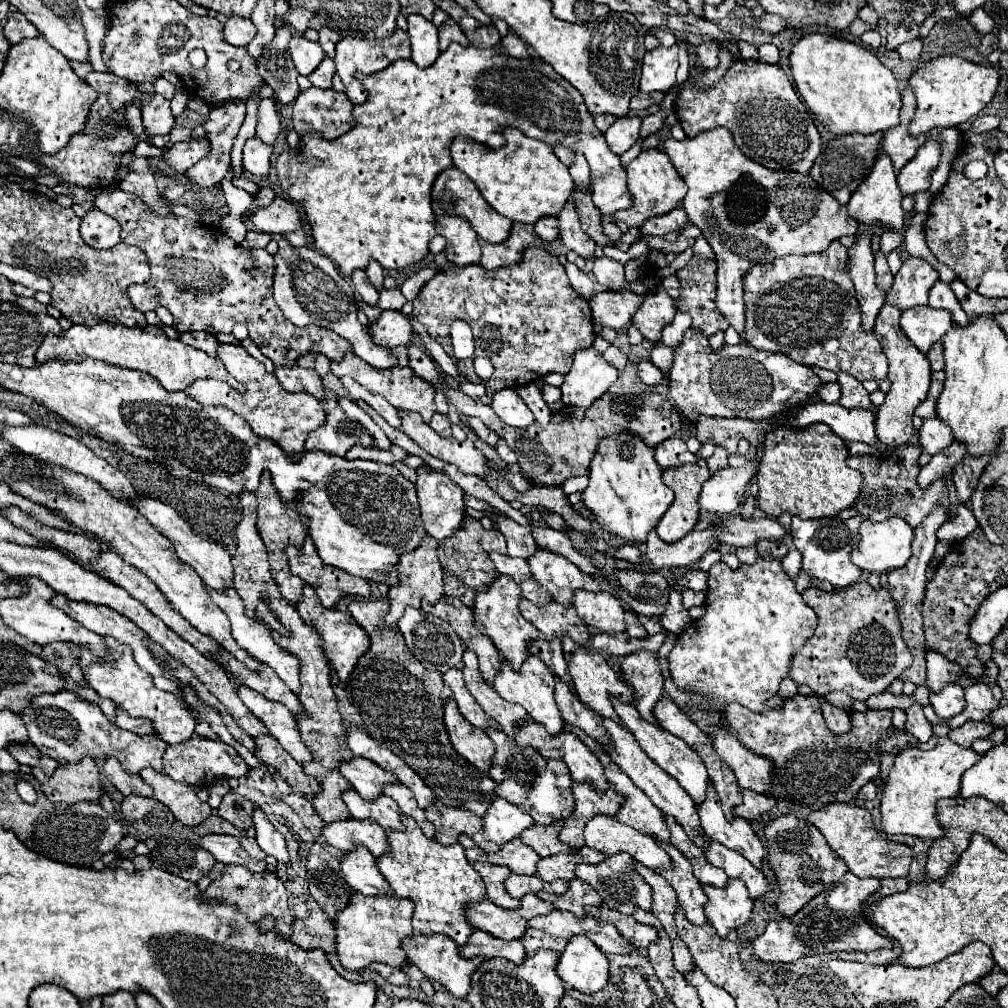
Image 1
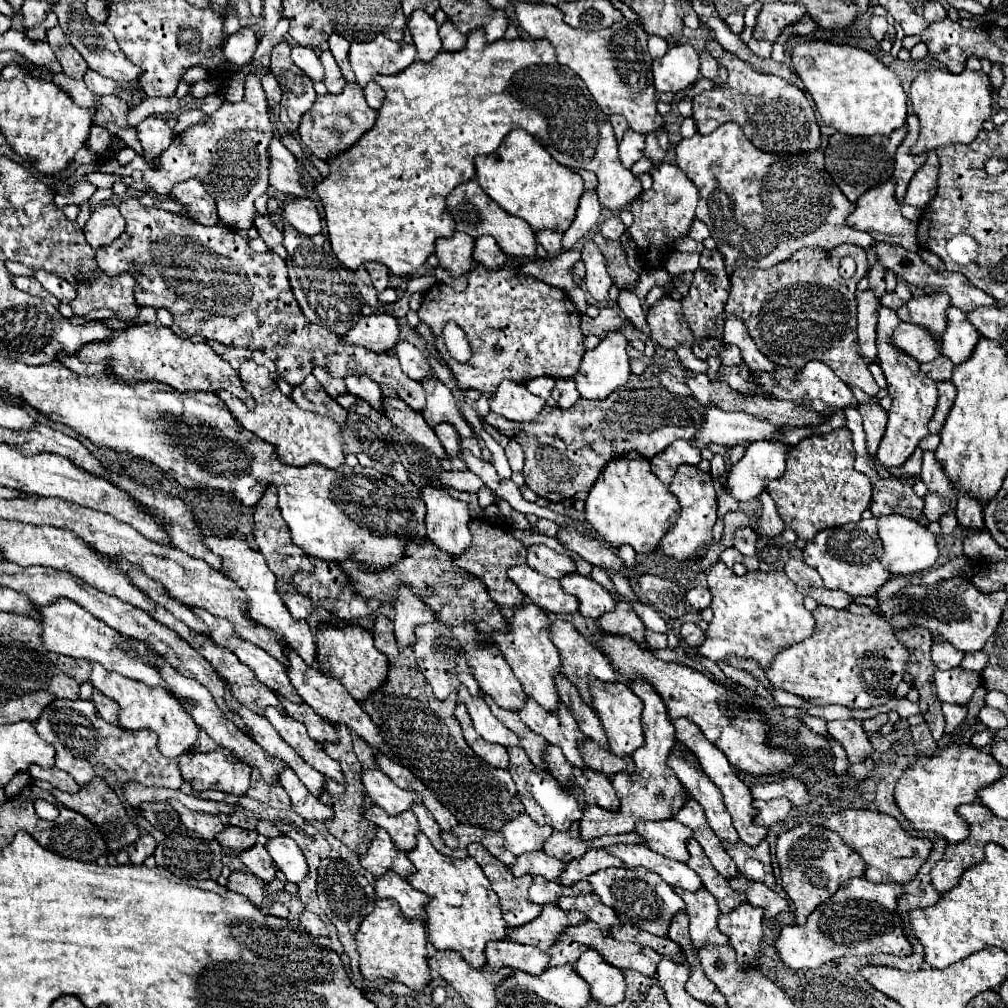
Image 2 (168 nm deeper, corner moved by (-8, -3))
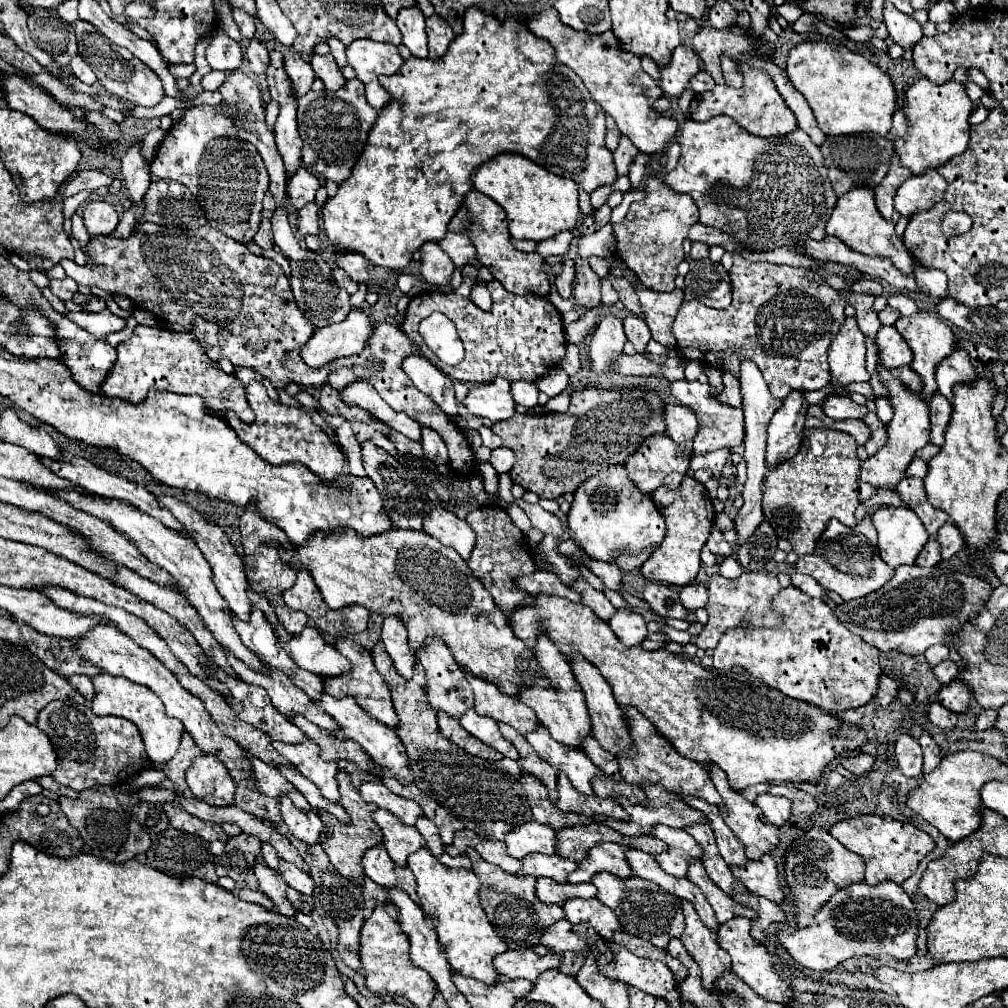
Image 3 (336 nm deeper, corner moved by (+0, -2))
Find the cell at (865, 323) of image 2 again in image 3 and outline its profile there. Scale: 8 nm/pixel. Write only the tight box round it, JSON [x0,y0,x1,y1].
[829,318,871,386]

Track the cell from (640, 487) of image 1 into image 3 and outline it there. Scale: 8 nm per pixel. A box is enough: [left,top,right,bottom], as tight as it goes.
[567,464,667,570]

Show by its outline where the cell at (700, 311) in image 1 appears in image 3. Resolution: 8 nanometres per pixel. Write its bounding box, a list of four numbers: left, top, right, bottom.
[683,260,731,308]

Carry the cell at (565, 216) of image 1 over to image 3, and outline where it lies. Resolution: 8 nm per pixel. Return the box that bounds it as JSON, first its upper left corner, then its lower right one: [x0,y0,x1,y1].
[573,258,601,309]

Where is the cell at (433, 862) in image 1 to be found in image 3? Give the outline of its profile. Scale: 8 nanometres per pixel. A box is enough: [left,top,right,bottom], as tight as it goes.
[407,848,507,984]

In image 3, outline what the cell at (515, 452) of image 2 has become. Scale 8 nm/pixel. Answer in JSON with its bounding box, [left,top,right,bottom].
[489,446,515,474]

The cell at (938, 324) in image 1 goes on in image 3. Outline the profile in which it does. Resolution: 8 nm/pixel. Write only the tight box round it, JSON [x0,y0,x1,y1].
[877,326,913,368]

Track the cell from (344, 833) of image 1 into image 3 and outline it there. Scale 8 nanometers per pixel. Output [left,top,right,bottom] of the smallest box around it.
[363,844,417,902]

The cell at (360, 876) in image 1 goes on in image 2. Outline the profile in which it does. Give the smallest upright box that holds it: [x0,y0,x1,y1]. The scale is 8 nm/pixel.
[375,871,425,921]

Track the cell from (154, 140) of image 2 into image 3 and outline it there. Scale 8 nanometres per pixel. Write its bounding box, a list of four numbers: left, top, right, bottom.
[121,140,151,204]

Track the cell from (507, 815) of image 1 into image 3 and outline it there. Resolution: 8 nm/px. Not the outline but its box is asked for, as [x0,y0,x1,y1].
[505,820,555,860]

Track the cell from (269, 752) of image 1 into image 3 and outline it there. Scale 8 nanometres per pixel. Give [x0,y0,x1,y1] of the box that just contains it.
[279,794,323,844]

